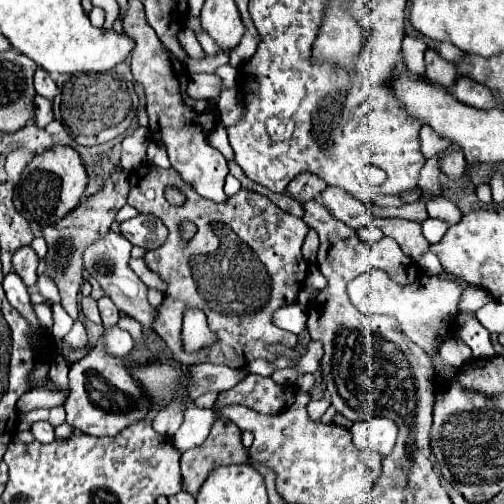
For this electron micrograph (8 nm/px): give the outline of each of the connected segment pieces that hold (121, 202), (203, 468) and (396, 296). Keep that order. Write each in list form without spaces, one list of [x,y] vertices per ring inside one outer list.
[[[123,169],[114,172],[97,194],[90,196],[85,204],[77,206],[71,214],[67,214],[67,218],[51,226],[43,226],[43,238],[47,240],[49,246],[49,252],[45,256],[47,262],[45,272],[55,280],[61,296],[61,306],[73,320],[77,320],[79,314],[77,294],[79,286],[83,284],[83,258],[81,258],[83,248],[95,238],[103,238],[109,232],[109,226],[115,221],[118,210],[126,205],[130,185],[125,181],[129,181],[129,173]]]
[[[217,418],[211,426],[211,432],[207,440],[201,446],[195,446],[193,450],[187,450],[181,456],[181,474],[183,474],[183,488],[189,494],[197,494],[201,484],[205,482],[207,474],[217,466],[229,466],[229,464],[245,464],[249,460],[249,452],[241,444],[241,430],[227,418]]]
[[[369,270],[357,276],[351,284],[347,284],[349,300],[355,306],[361,306],[363,312],[377,312],[377,314],[391,314],[399,320],[403,332],[419,344],[429,356],[439,350],[443,338],[453,332],[453,320],[457,316],[457,302],[463,288],[455,282],[439,282],[433,274],[421,274],[413,284],[399,286],[395,284],[383,270]]]

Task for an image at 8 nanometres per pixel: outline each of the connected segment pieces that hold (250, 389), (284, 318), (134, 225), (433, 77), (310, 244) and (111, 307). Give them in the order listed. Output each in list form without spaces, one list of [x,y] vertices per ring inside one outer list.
[[[247,374],[231,390],[219,392],[215,410],[227,404],[243,404],[261,414],[281,414],[291,402],[295,402],[295,384],[277,384],[271,378]]]
[[[291,304],[275,312],[275,324],[287,332],[301,334],[305,330],[305,322],[307,322],[307,308],[301,304]]]
[[[139,214],[131,220],[119,224],[121,236],[127,238],[133,246],[141,246],[145,250],[155,250],[167,238],[167,228],[153,214]]]
[[[427,50],[425,66],[427,66],[427,78],[433,84],[439,84],[443,88],[451,88],[453,82],[457,80],[457,70],[453,70],[453,64],[443,60],[435,50]]]
[[[311,228],[311,232],[307,232],[305,242],[303,242],[303,258],[311,264],[317,262],[317,248],[319,248],[319,236],[317,232]]]
[[[107,296],[99,300],[99,314],[101,314],[103,326],[117,324],[117,320],[119,320],[119,310],[117,310],[117,306],[111,302],[111,298],[107,298]]]

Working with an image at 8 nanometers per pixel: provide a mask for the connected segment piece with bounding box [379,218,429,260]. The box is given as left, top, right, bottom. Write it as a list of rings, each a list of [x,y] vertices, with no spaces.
[[[381,218],[379,228],[385,230],[385,236],[395,238],[401,250],[413,260],[419,260],[421,254],[429,250],[429,242],[421,234],[421,222],[405,220],[405,218],[389,218],[389,220]]]

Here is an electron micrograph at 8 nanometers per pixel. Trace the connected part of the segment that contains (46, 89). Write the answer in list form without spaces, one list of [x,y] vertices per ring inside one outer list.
[[[39,68],[39,70],[35,72],[35,90],[37,90],[39,96],[43,96],[43,98],[47,98],[47,100],[53,100],[55,94],[57,94],[55,82],[51,80],[51,76],[49,76],[43,68]]]

